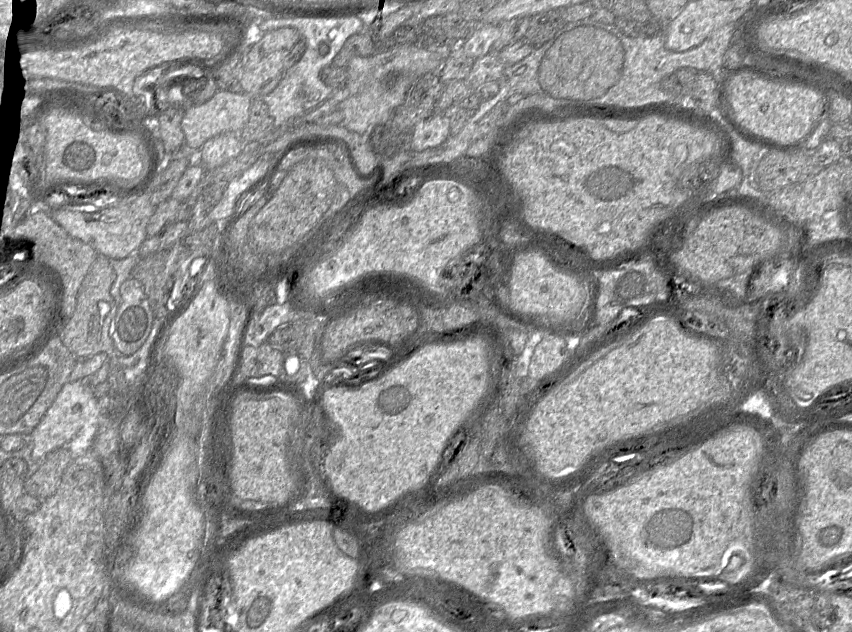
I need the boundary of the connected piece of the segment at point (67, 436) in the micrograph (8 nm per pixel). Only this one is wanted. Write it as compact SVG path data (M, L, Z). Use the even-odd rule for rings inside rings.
M68 381L64 384L46 414L32 431L32 459L44 463L48 453L58 449L74 439L86 425L101 427L101 414L105 411L105 400L98 400L92 387L81 381Z

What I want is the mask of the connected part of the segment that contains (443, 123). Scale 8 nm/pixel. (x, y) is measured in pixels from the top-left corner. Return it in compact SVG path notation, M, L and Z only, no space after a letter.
M435 112L411 130L413 132L411 150L423 151L443 143L450 135L450 124L443 113Z

